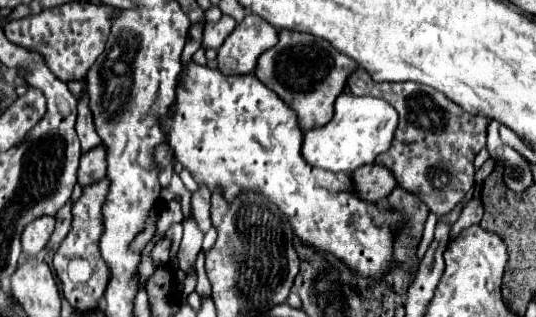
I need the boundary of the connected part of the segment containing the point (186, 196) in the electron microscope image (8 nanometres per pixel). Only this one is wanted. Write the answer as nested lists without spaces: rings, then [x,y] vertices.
[[[174,173],[170,184],[166,188],[161,189],[160,200],[163,202],[163,199],[174,199],[179,196],[181,199],[180,204],[184,214],[184,220],[186,220],[191,209],[191,195],[192,192],[185,187],[179,175]]]

